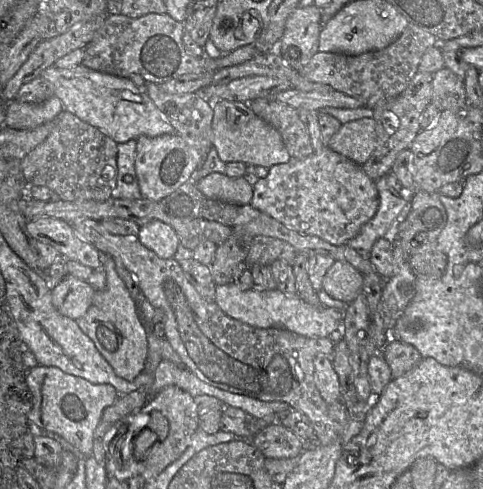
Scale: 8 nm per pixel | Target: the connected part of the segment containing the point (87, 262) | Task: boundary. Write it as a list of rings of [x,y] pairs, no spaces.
[[[53,217],[26,220],[26,230],[31,238],[53,246],[66,260],[77,261],[93,270],[102,267],[101,253],[63,220]]]

